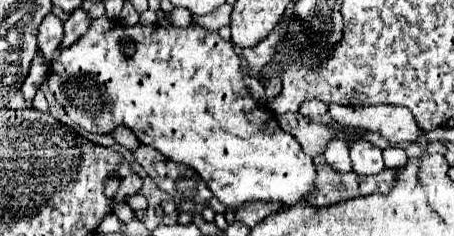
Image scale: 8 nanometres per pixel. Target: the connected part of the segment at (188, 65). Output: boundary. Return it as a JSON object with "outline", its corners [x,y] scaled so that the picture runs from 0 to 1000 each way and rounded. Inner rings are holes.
{"outline":[[[220,68],[172,178],[128,220],[110,271],[106,364],[163,525],[211,568],[242,568],[247,542],[264,525],[282,534],[308,602],[344,627],[370,678],[427,712],[498,881],[520,890],[542,856],[604,856],[626,881],[665,864],[696,814],[696,712],[687,669],[674,661],[656,593],[626,559],[604,492],[546,398],[537,364],[537,280],[511,178],[489,169],[480,136],[427,110],[278,110],[269,85],[256,93]],[[273,169],[291,169],[295,220],[286,237],[273,229]]]}

